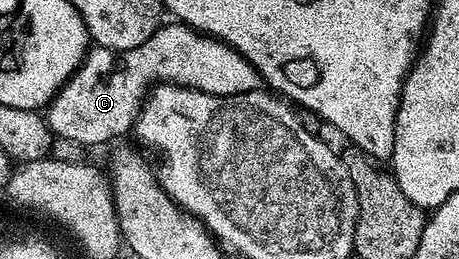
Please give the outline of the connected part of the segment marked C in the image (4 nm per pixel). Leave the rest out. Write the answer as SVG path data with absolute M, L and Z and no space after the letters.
M167 23L159 24L158 29L144 43L140 43L140 47L132 47L125 49L123 53L115 53L112 49L100 49L97 47L87 48L86 57L82 61L82 66L70 76L58 94L51 99L50 104L44 110L46 124L50 126L51 134L55 138L63 137L66 141L75 141L78 145L102 145L105 141L110 141L113 137L122 137L125 133L129 134L133 130L134 122L137 121L139 113L142 112L142 106L148 96L148 90L156 85L183 85L189 89L199 89L205 93L211 93L217 97L231 97L232 95L240 95L241 93L253 93L259 88L260 78L256 67L252 67L252 63L248 63L248 59L244 59L244 55L240 55L230 45L225 45L223 41L218 41L215 37L207 37L200 35L198 30L191 29L190 26L181 23L170 23L174 25L166 25Z

